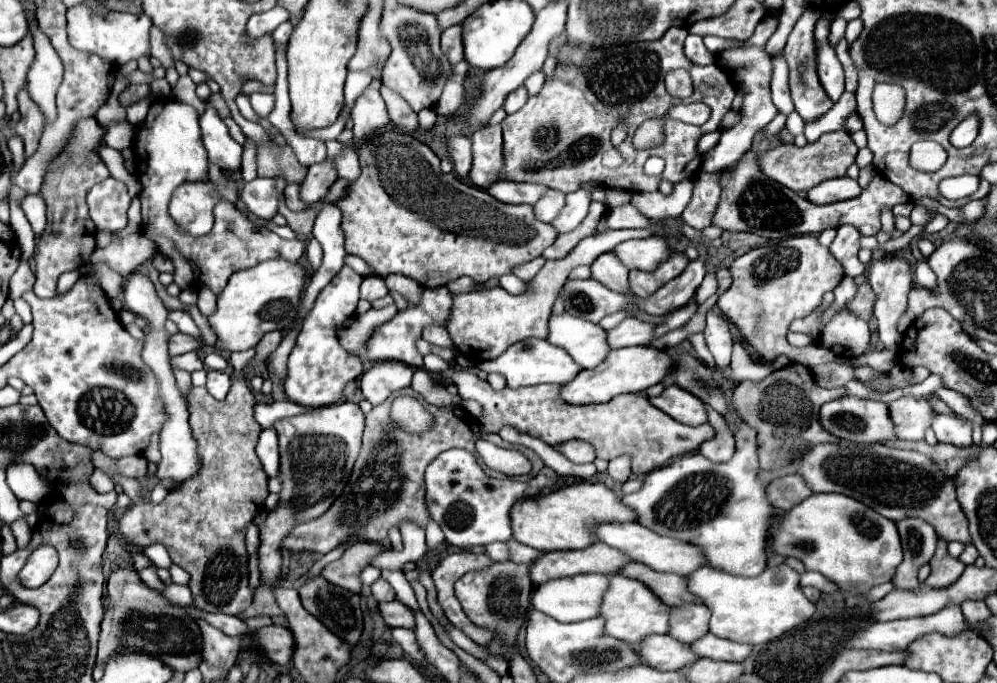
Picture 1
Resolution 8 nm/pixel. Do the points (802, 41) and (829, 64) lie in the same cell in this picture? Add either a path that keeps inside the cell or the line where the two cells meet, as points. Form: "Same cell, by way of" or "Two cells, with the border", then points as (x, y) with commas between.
Two cells, with the border (821, 15), (813, 31), (816, 41), (817, 75), (825, 93), (834, 104)

